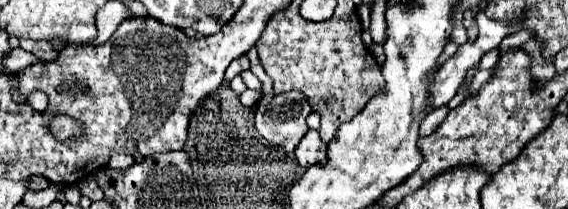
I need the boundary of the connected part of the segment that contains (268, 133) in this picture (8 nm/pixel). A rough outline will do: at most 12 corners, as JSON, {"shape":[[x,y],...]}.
{"shape":[[263,87],[255,127],[291,153],[309,131],[301,91]]}

